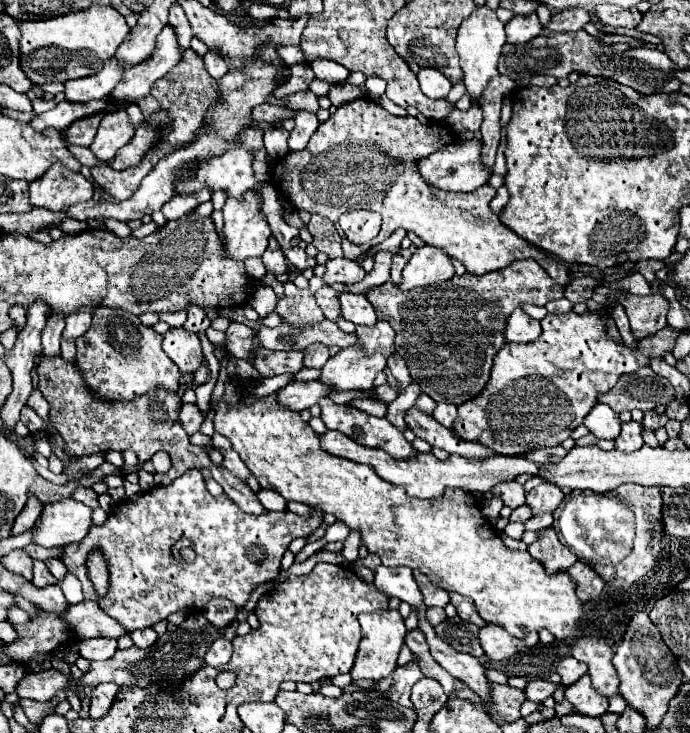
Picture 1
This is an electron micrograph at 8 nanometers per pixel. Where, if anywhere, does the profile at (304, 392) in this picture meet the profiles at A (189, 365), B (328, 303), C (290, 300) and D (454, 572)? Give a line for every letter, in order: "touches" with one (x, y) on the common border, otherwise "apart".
A: apart
B: apart
C: apart
D: touches (284, 405)

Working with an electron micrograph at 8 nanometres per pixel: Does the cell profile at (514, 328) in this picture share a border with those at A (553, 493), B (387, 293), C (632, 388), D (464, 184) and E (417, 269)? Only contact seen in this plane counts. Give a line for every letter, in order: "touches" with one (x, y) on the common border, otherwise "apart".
A: apart
B: touches (506, 321)
C: apart
D: apart
E: apart

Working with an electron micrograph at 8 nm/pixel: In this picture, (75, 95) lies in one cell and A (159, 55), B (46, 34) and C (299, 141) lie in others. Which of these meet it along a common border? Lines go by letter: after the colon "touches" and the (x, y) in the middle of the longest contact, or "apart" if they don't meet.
A: touches (119, 82)
B: touches (91, 74)
C: apart

